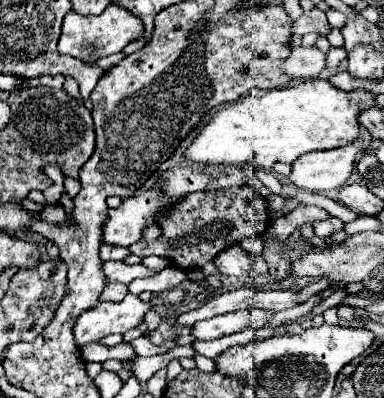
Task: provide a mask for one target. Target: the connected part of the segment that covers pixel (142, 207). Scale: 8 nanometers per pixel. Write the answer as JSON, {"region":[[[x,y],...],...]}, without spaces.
{"region":[[[158,187],[148,189],[144,195],[124,199],[118,209],[108,209],[108,219],[102,225],[102,239],[108,245],[128,247],[142,239],[142,229],[148,223],[154,223],[154,217],[160,209],[174,205],[178,199],[166,197]]]}

